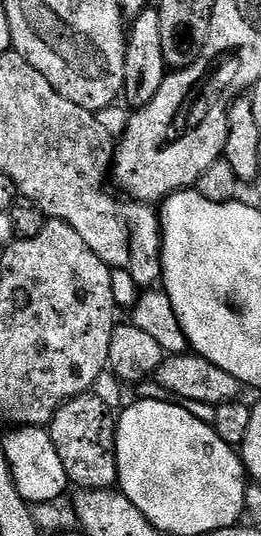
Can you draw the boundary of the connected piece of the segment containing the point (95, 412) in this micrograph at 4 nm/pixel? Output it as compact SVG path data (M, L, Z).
M93 392L69 400L49 423L49 431L57 453L65 464L65 472L76 487L85 490L110 490L118 483L119 465L115 455L116 419Z

